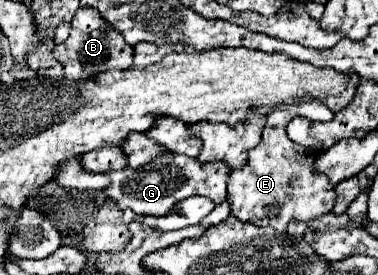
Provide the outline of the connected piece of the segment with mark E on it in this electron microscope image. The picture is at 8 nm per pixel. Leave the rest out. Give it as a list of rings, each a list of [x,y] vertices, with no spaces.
[[[299,103],[275,109],[267,117],[261,143],[249,151],[247,165],[233,171],[227,181],[227,201],[231,203],[233,215],[237,219],[257,227],[271,225],[277,231],[285,231],[291,219],[309,221],[313,217],[331,213],[335,205],[335,187],[323,173],[315,171],[316,154],[303,154],[303,149],[299,149],[299,145],[287,137],[285,128],[293,117],[305,117],[309,121],[331,121],[333,113],[303,113]]]

